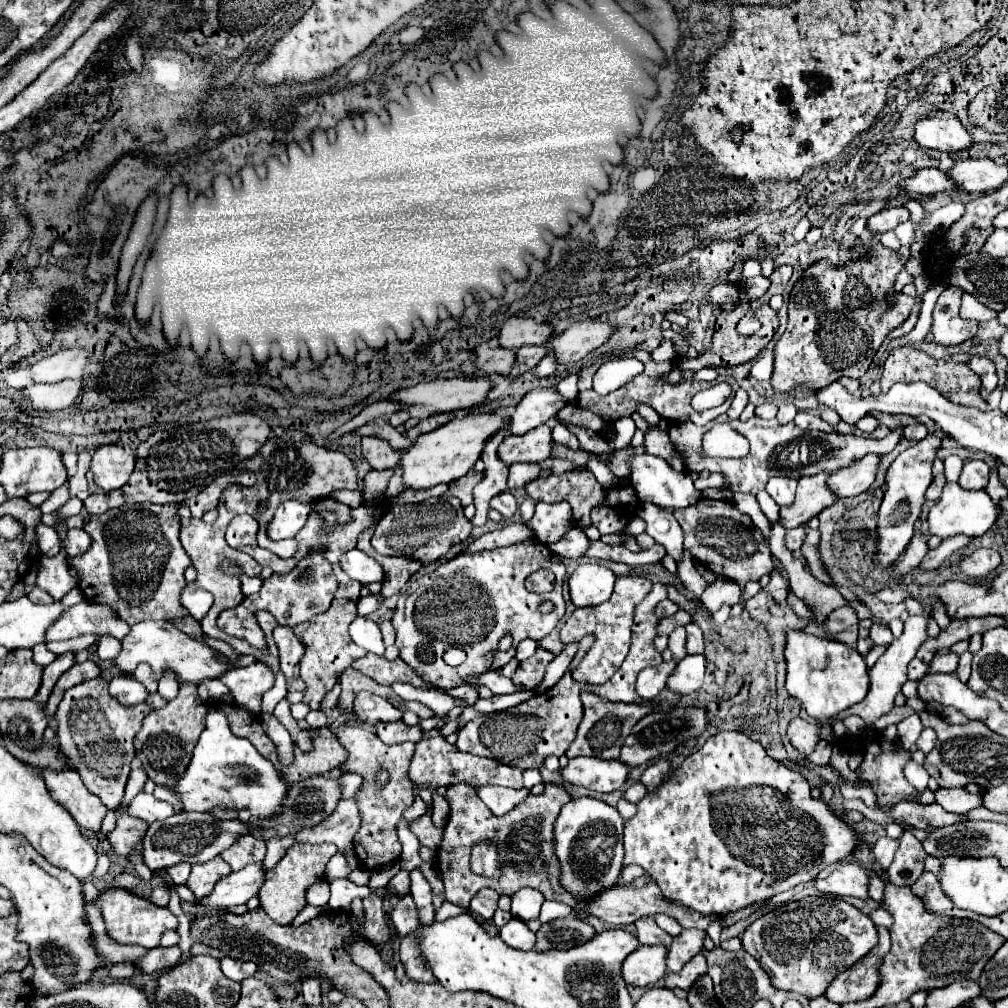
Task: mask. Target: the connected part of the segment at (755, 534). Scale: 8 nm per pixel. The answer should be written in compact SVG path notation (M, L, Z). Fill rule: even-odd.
M700 498L694 506L674 510L674 516L684 530L684 548L714 574L744 584L760 580L774 570L772 554L762 532L752 524L750 516L738 512L732 502Z

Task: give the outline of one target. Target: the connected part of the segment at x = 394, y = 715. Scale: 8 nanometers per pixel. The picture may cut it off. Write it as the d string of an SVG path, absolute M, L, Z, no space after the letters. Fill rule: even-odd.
M360 692L356 696L354 710L356 710L358 718L362 722L368 722L368 724L376 724L376 720L392 722L392 720L402 718L402 710L392 706L386 698L380 698L380 696L370 694L370 692Z

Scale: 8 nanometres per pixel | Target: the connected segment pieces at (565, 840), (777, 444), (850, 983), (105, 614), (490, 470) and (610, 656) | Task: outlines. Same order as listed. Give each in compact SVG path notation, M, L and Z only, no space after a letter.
M574 798L562 806L554 824L554 840L558 860L562 864L562 886L574 892L578 900L590 898L594 892L610 888L620 876L622 868L622 828L620 812L596 798Z
M752 416L750 420L734 420L734 430L738 430L742 436L748 438L750 442L750 452L748 456L742 458L742 492L756 494L766 486L766 482L772 476L790 476L790 478L802 478L802 476L812 476L818 472L838 472L858 460L862 460L866 454L876 454L884 456L894 450L902 436L902 428L890 432L882 440L874 438L862 438L856 434L840 434L840 432L804 432L796 428L792 422L790 424L778 424L776 418L764 420L758 416Z
M878 926L880 942L852 968L838 974L826 990L826 998L836 1004L846 1002L858 1002L866 1000L874 994L874 988L878 986L878 960L890 950L890 932L886 926Z
M80 602L72 608L66 608L66 612L62 612L60 618L48 626L44 638L46 642L54 642L94 632L94 634L112 634L120 640L120 636L126 634L128 630L130 626L122 624L122 620L118 620L118 616L110 612L110 608Z
M508 428L498 430L484 446L482 460L486 464L486 476L484 480L474 488L474 504L476 504L476 516L470 520L472 526L484 526L488 520L488 502L498 492L506 490L506 478L508 478L508 466L498 458L498 446L504 440Z
M620 576L616 580L612 596L598 604L598 606L586 606L576 608L572 616L566 620L566 624L560 630L560 640L564 646L582 640L584 636L594 636L592 648L586 652L582 662L574 668L572 676L578 682L590 682L590 684L604 684L622 664L622 660L628 654L630 648L630 628L632 628L632 614L640 600L650 592L652 582L644 576Z

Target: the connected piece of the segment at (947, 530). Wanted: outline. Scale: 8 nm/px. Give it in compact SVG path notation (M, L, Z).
M946 484L940 500L928 512L928 530L942 540L964 534L970 538L982 536L996 522L996 504L984 490L962 490L958 484Z

